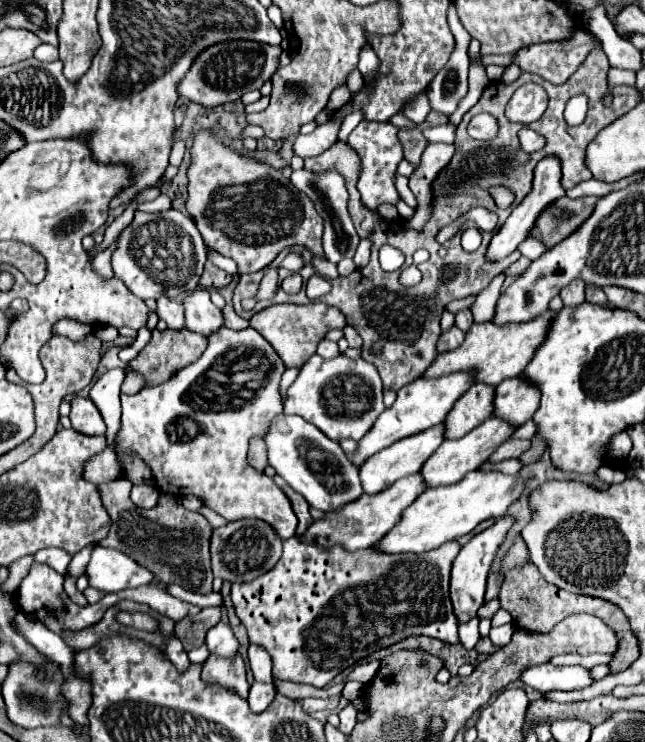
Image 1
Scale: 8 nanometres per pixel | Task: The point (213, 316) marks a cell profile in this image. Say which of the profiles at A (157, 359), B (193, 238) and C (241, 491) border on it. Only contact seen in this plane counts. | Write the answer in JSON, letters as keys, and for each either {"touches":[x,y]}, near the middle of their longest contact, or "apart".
{"A":{"touches":[196,331]},"B":{"touches":[189,291]},"C":{"touches":[216,332]}}

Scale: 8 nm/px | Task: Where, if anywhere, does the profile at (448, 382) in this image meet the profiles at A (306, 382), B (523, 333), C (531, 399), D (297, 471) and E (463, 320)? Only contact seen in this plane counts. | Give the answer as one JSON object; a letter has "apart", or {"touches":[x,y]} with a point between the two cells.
{"A":{"touches":[371,426]},"B":{"touches":[453,371]},"C":"apart","D":{"touches":[353,463]},"E":"apart"}

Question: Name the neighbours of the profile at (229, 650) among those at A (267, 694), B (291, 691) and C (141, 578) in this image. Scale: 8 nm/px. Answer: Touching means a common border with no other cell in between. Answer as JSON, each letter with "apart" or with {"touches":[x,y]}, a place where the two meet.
{"A":"apart","B":"apart","C":"apart"}

